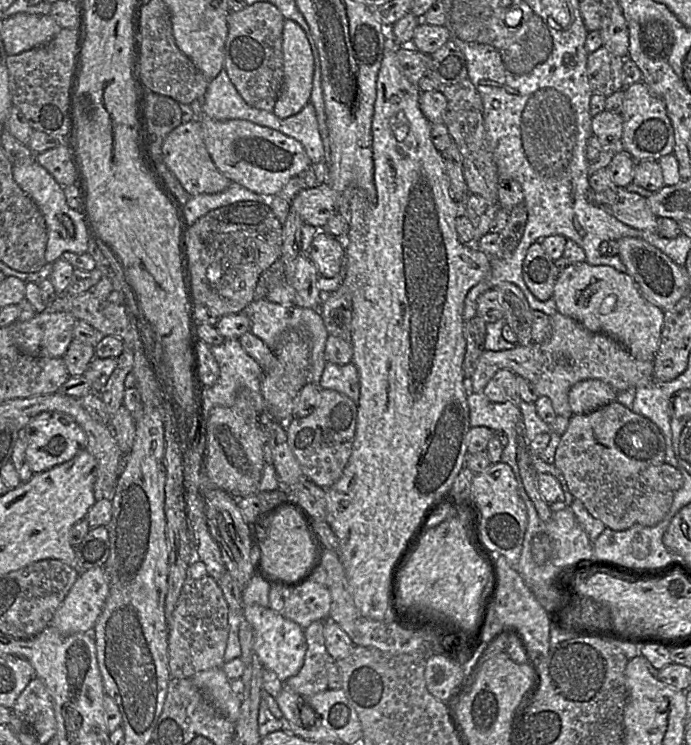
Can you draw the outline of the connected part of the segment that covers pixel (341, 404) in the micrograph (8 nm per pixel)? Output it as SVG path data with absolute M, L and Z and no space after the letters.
M321 389L318 405L308 416L286 422L288 445L307 479L329 488L341 477L351 455L356 420L357 406L353 400L338 391Z

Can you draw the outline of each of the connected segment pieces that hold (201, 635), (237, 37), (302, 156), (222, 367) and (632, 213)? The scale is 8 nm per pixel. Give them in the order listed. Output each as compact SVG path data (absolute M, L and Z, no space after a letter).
M209 575L198 579L187 577L171 616L168 629L168 670L171 677L191 678L195 673L224 663L224 652L228 638L229 607L218 583Z
M265 1L247 5L227 18L228 34L224 45L224 63L232 84L250 106L273 111L283 85L282 32L284 17Z
M201 107L201 114L199 117L195 117L195 120L197 120L201 126L203 140L206 146L206 149L208 153L210 154L215 166L217 169L226 176L231 182L238 183L242 185L243 187L256 192L257 194L260 194L265 197L272 197L275 195L278 195L282 192L284 186L287 184L287 182L302 173L306 168L308 168L310 165L312 165L310 158L308 157L304 147L300 142L295 140L294 138L291 138L277 130L274 130L269 127L260 126L258 124L252 123L247 120L240 120L240 119L231 119L231 120L215 120L212 119L202 113L202 107Z
M225 338L220 345L210 346L211 353L219 365L220 375L210 387L205 387L203 394L203 409L205 417L216 406L231 407L235 404L239 390L251 392L251 404L257 413L265 409L264 399L260 393L263 376L261 366L241 347L238 339Z
M615 187L593 193L590 188L590 200L623 224L642 232L657 233L657 217L652 213L646 199L626 188Z

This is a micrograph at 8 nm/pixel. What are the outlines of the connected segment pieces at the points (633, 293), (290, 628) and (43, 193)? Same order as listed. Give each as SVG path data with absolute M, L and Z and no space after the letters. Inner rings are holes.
M586 261L567 265L557 277L552 299L557 311L568 316L592 332L604 333L624 346L637 360L653 361L659 347L664 311L643 298L634 280L610 266L593 266Z
M245 605L243 615L253 629L254 649L264 668L273 671L282 682L295 676L303 666L307 649L304 629L269 607Z
M36 160L30 163L13 163L12 175L17 185L33 200L41 211L47 229L45 260L55 262L63 252L84 253L88 248L90 225L87 226L76 209L66 203L63 187Z

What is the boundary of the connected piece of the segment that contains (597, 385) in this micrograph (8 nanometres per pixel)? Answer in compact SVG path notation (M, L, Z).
M599 379L575 383L569 390L568 401L573 414L590 413L616 400L617 392Z

